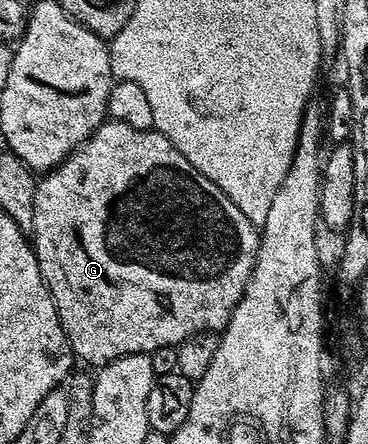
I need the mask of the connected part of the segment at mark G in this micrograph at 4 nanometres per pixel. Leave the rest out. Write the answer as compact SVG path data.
M107 119L63 164L45 173L37 181L37 186L32 214L34 257L38 259L40 274L54 300L62 328L66 331L66 342L79 361L87 360L93 366L101 366L129 352L149 354L157 348L177 346L197 332L218 334L226 327L254 269L260 232L252 221L240 214L240 206L225 196L220 186L204 178L204 174L200 174L200 170L196 170L196 166L192 166L192 162L188 162L188 158L184 158L184 154L180 154L180 150L176 150L168 138L164 138L164 134L153 130L132 130L132 126L124 126L124 122Z

